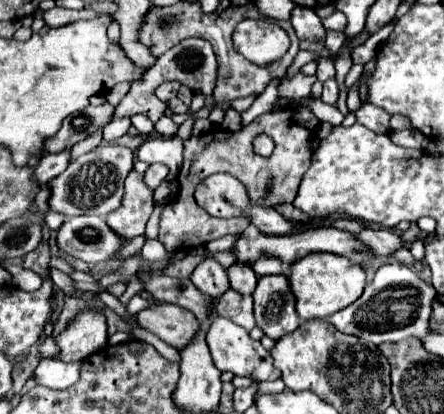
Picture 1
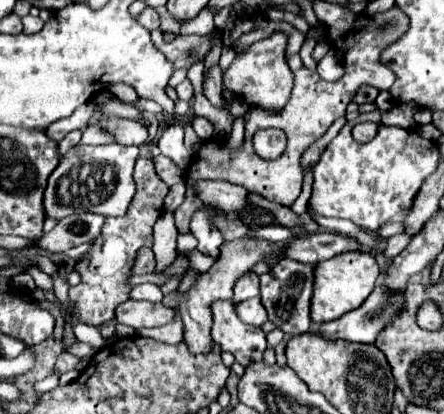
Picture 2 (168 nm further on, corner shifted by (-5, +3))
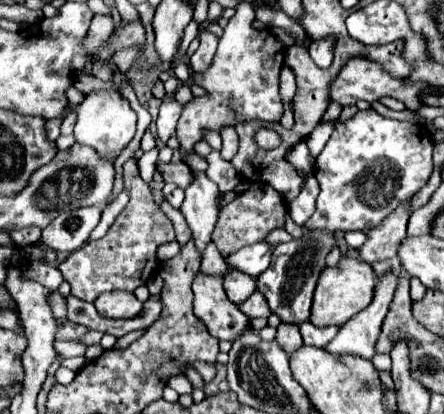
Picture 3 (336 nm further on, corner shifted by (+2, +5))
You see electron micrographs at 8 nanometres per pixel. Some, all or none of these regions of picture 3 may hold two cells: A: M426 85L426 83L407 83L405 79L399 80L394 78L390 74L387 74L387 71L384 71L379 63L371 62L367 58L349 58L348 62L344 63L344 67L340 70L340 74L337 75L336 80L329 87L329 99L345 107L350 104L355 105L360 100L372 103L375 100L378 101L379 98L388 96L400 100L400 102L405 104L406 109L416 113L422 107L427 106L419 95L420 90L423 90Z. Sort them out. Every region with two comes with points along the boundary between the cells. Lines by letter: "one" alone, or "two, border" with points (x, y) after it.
A: one

